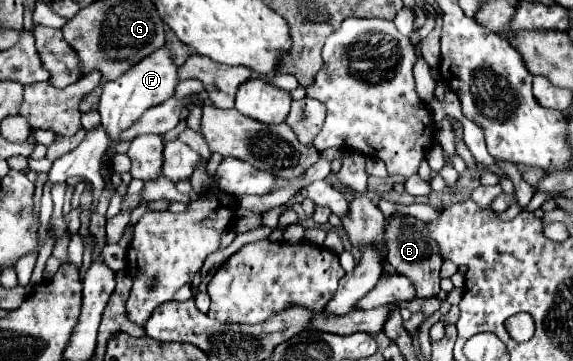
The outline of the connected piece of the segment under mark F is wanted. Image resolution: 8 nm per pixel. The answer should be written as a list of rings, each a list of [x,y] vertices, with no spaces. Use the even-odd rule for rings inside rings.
[[[161,47],[153,55],[147,55],[145,59],[141,59],[137,65],[133,65],[129,71],[125,71],[119,79],[103,83],[99,113],[101,113],[101,125],[105,127],[105,131],[111,137],[111,145],[119,143],[121,131],[131,127],[141,117],[143,111],[173,97],[177,83],[179,83],[177,65],[173,63],[167,47]]]

